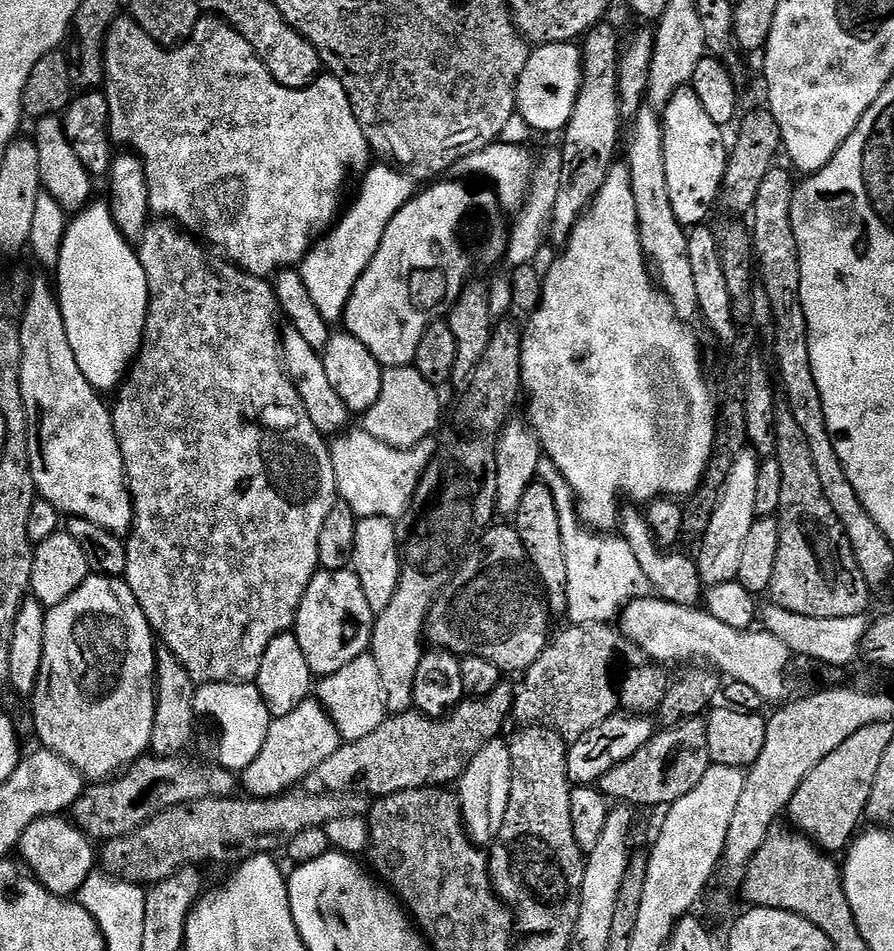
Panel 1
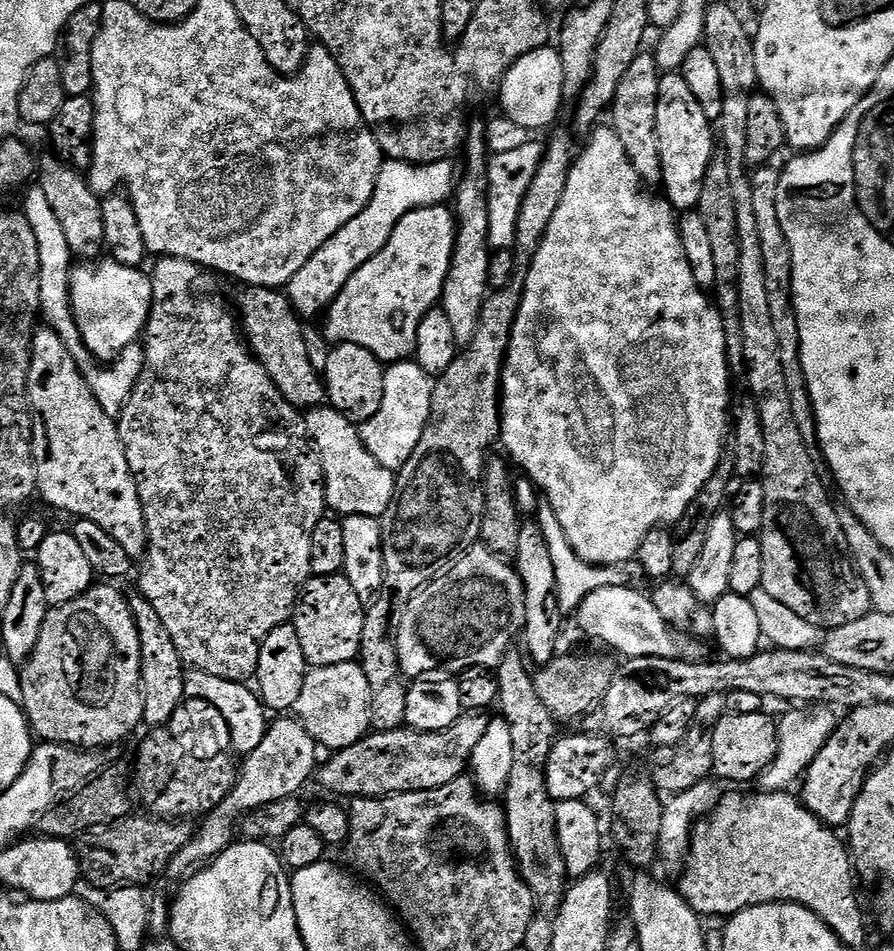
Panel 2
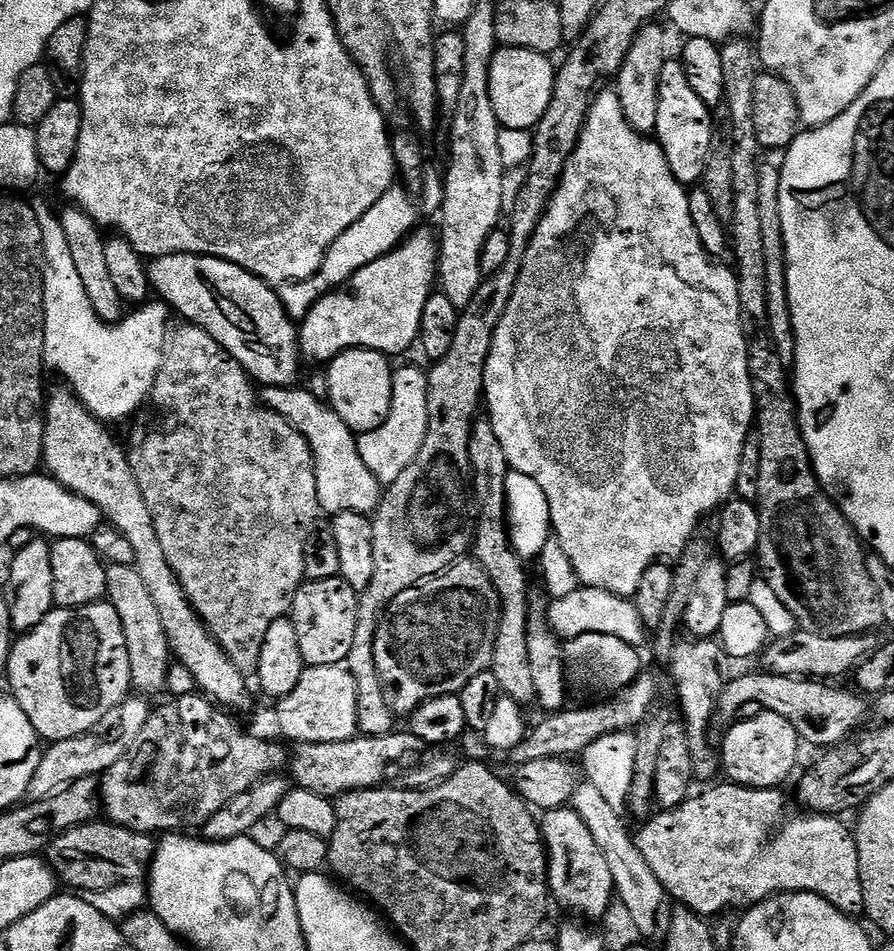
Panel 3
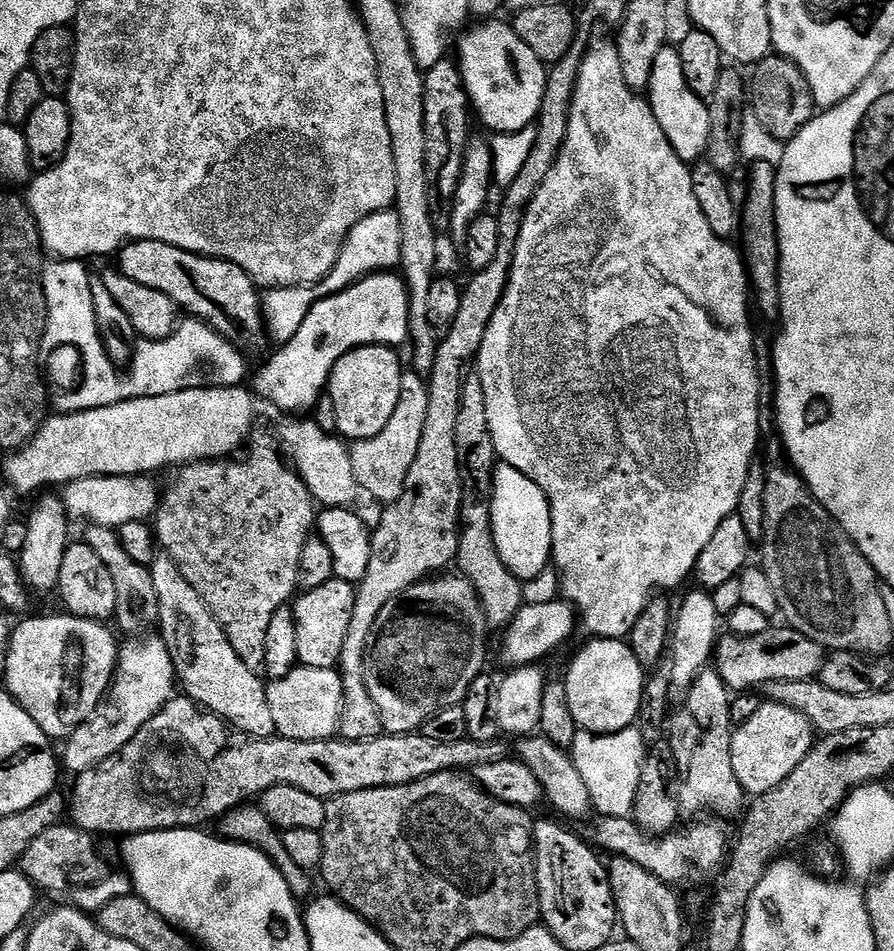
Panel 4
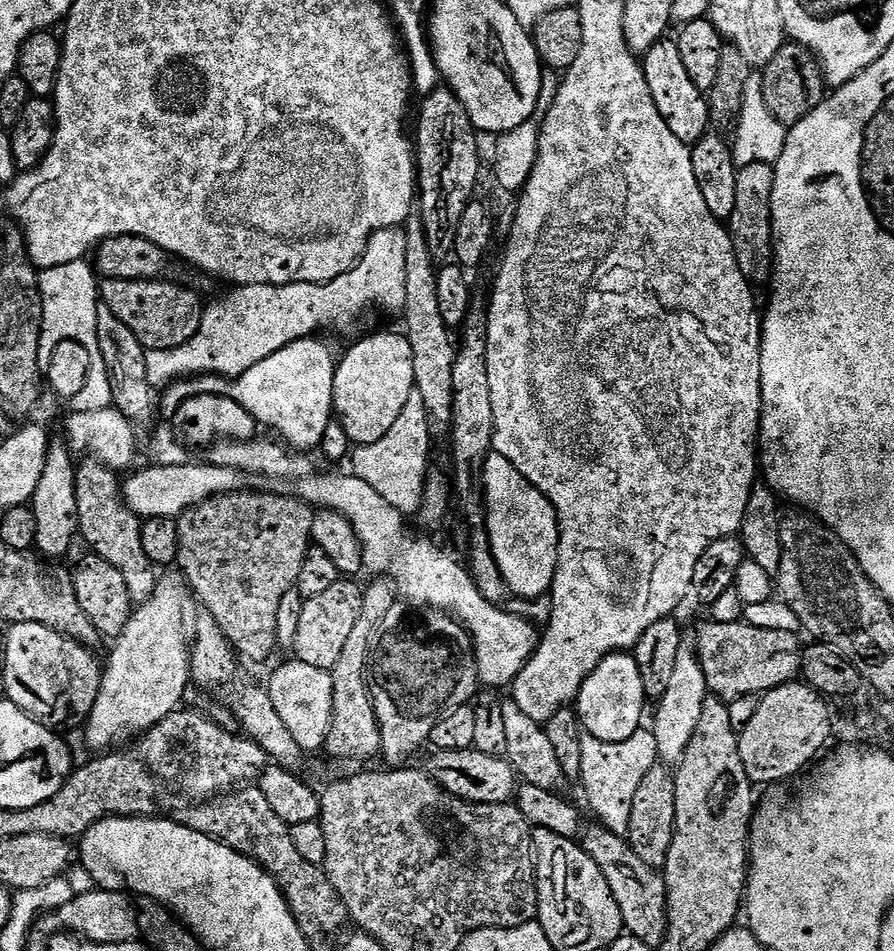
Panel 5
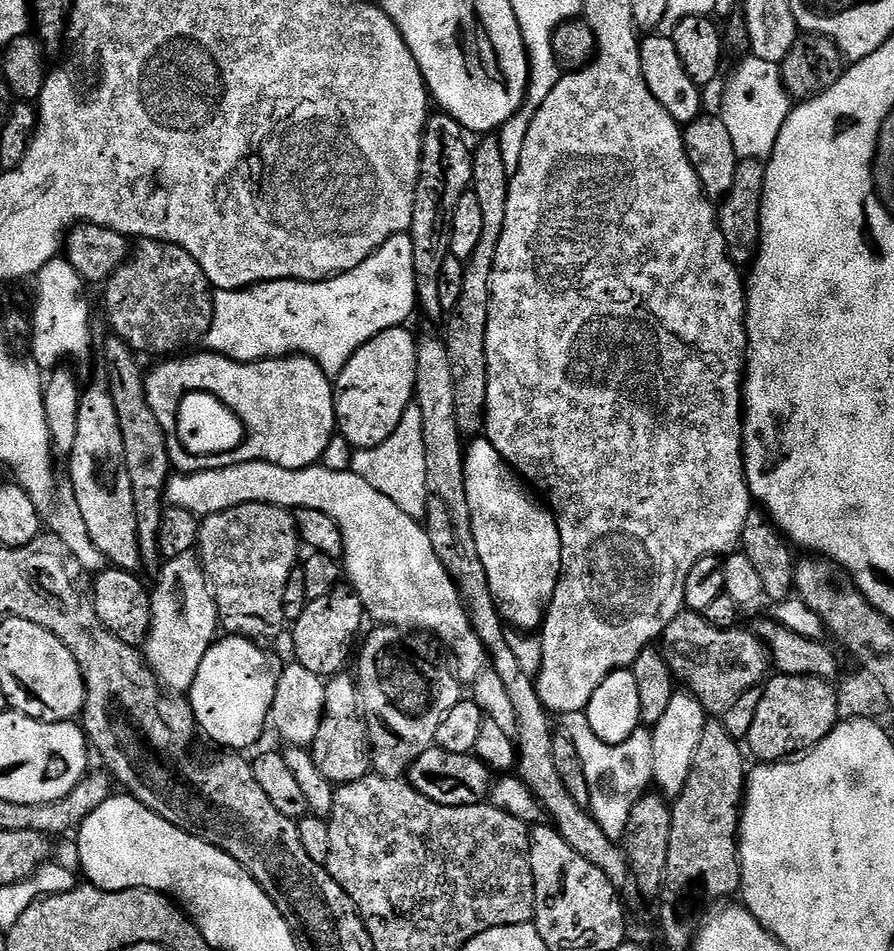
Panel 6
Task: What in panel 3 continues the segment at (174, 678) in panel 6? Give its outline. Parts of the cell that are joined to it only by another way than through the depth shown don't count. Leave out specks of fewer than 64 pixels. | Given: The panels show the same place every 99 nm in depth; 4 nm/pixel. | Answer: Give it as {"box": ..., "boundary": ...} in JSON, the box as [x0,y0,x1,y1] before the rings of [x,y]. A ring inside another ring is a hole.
{"box":[28,698,150,800],"boundary":[[[129,698],[115,712],[102,718],[100,725],[85,736],[49,743],[28,787],[28,796],[32,800],[57,796],[69,784],[87,776],[99,777],[107,772],[110,766],[114,766],[114,762],[118,762],[128,753],[130,746],[134,746],[134,738],[142,734],[142,726],[146,726],[150,715],[148,704],[149,701],[144,698]]]}

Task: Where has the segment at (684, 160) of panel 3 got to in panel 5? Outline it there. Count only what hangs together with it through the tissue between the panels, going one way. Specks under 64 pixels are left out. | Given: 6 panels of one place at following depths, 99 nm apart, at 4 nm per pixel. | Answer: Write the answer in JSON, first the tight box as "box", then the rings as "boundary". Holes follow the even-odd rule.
{"box":[642,39,709,145],"boundary":[[[675,39],[659,40],[642,58],[642,67],[646,86],[650,86],[650,94],[654,98],[654,106],[658,106],[658,114],[670,126],[670,134],[686,145],[697,144],[709,131],[708,101],[694,82],[690,82],[690,74],[686,74],[686,66],[682,63],[682,54],[678,54]]]}

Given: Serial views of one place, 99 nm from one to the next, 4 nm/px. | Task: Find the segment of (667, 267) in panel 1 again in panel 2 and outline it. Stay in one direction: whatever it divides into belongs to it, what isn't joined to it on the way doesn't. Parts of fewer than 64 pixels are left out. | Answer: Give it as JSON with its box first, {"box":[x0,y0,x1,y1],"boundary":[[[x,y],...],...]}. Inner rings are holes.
{"box":[610,54,662,185],"boundary":[[[641,54],[634,58],[630,70],[622,77],[618,94],[610,109],[611,127],[616,129],[618,138],[626,150],[636,171],[649,185],[661,183],[662,158],[658,142],[658,90],[660,89],[661,71],[652,54]],[[652,183],[652,184],[651,184]]]}

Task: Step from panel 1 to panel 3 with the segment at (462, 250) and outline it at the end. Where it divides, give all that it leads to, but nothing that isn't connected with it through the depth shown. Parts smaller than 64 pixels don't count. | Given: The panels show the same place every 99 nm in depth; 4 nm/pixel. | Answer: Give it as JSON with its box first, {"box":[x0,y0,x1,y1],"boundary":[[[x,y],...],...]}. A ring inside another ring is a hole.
{"box":[299,230,438,365],"boundary":[[[416,230],[405,239],[403,245],[367,264],[352,275],[343,290],[329,292],[308,312],[308,317],[299,325],[300,350],[305,361],[317,360],[327,365],[338,354],[351,348],[369,348],[375,352],[393,354],[404,352],[417,343],[422,322],[422,309],[426,298],[434,291],[434,273],[438,268],[438,240],[435,235]]]}

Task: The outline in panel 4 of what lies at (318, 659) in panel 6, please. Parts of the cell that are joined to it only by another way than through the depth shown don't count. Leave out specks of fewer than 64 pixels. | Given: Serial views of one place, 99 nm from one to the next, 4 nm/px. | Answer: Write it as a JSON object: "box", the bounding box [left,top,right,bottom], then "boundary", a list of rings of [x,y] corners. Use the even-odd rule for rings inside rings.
{"box":[292,578,357,668],"boundary":[[[333,578],[326,586],[307,589],[295,597],[292,613],[298,626],[298,661],[303,667],[336,668],[339,665],[350,618],[354,618],[356,589],[357,585]]]}

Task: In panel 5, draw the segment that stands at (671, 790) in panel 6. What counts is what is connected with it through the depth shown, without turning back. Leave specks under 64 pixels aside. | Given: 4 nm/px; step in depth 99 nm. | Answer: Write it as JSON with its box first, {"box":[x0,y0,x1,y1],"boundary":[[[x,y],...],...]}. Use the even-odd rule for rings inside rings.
{"box":[650,638,710,766],"boundary":[[[692,638],[681,639],[678,646],[678,659],[674,661],[674,671],[666,694],[655,705],[656,717],[650,723],[650,729],[657,739],[657,754],[663,763],[672,766],[686,754],[686,746],[690,746],[690,738],[694,738],[694,729],[698,726],[702,706],[710,695],[706,674],[702,674],[702,662],[696,653],[696,641]]]}

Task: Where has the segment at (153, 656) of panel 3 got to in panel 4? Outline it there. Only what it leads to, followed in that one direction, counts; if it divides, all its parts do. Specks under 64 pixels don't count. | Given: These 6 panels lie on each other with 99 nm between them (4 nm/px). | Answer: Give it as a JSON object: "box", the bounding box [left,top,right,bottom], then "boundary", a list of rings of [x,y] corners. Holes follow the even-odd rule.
{"box":[86,527,160,638],"boundary":[[[89,527],[86,543],[106,562],[110,570],[110,578],[114,578],[114,588],[118,590],[118,606],[114,617],[115,623],[120,623],[119,631],[125,632],[125,637],[140,638],[151,633],[159,625],[160,611],[158,610],[158,593],[154,590],[154,578],[149,565],[134,562],[126,550],[117,529]]]}

